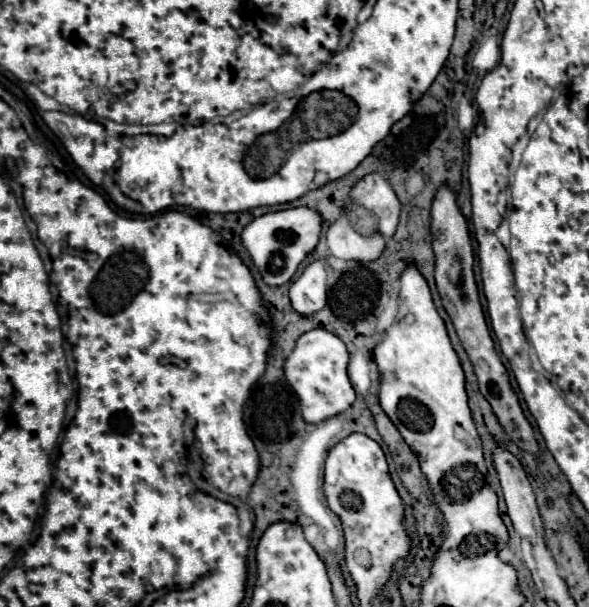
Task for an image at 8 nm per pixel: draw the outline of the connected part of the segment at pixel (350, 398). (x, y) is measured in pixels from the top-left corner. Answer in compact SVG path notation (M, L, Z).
M312 329L298 337L296 347L284 361L284 377L299 401L304 420L320 423L328 417L340 415L354 403L354 389L347 372L349 353L340 337L326 329Z

